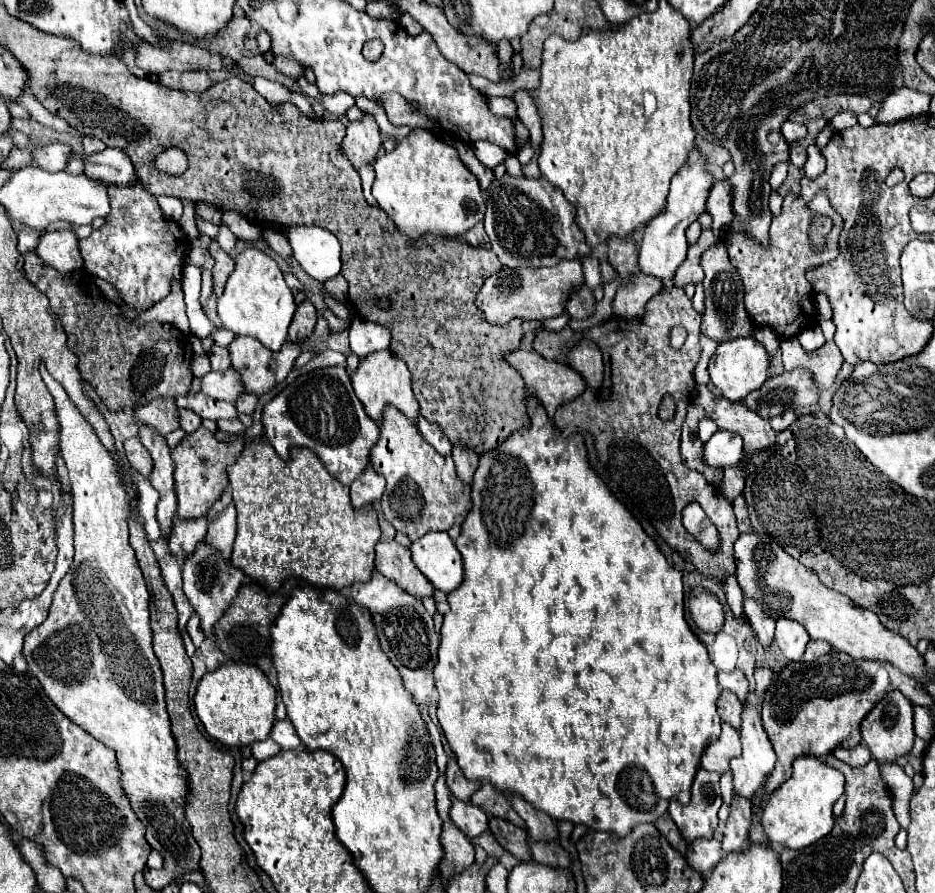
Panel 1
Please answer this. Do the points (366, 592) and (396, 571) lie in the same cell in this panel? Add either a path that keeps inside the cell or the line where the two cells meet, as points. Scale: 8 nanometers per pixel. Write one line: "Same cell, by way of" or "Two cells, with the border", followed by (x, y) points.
Two cells, with the border (375, 570), (379, 570), (379, 573), (382, 573), (387, 579), (399, 585), (403, 591), (407, 591), (408, 594), (422, 600)

